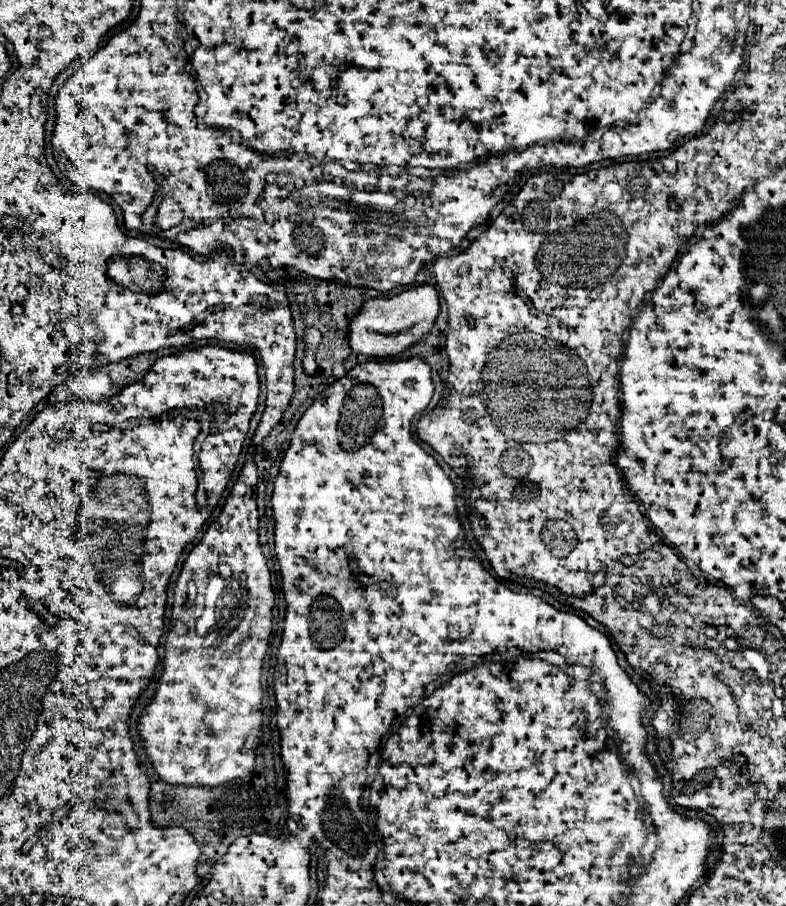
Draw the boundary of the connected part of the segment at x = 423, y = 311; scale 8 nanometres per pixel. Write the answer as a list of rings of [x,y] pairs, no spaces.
[[[424,284],[392,298],[372,298],[366,300],[358,316],[350,322],[350,346],[356,354],[384,358],[398,356],[406,348],[420,342],[436,324],[440,312],[438,292],[434,286]]]

